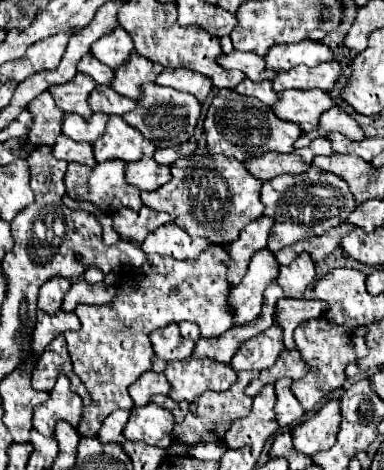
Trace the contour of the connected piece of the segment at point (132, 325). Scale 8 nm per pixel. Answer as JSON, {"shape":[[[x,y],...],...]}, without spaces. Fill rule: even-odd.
{"shape":[[[211,245],[197,259],[177,261],[161,255],[147,255],[147,263],[135,271],[131,281],[139,283],[137,289],[119,285],[115,303],[107,307],[77,307],[75,315],[81,321],[79,331],[67,331],[67,347],[73,361],[73,371],[91,393],[91,405],[85,407],[77,431],[81,435],[97,435],[103,419],[115,409],[133,409],[127,387],[145,371],[151,369],[153,347],[149,333],[169,323],[191,321],[197,323],[203,337],[219,337],[233,327],[233,313],[227,305],[229,253],[221,245]]]}

